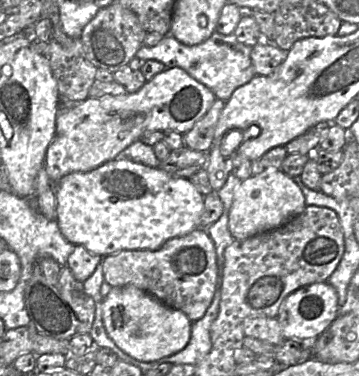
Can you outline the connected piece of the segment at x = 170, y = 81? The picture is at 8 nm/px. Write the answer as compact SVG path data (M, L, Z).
M179 67L155 75L135 93L88 97L73 107L61 107L53 140L47 148L44 168L56 183L75 172L89 172L117 159L145 131L175 131L185 134L211 107L216 97L202 83Z

